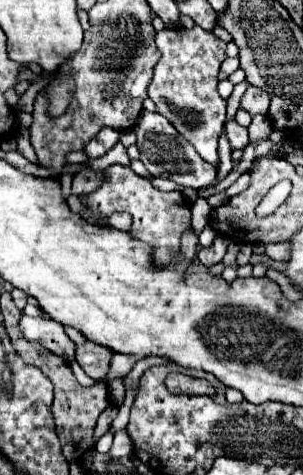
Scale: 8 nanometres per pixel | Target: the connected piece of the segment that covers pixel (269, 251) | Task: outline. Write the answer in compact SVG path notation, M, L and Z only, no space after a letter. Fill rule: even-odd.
M267 244L265 246L265 254L267 258L271 260L277 260L277 262L283 262L283 258L287 258L287 244Z

